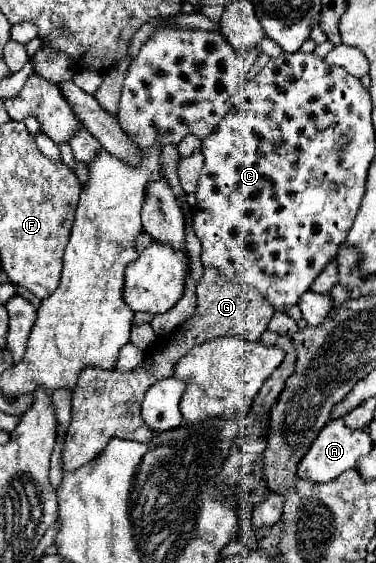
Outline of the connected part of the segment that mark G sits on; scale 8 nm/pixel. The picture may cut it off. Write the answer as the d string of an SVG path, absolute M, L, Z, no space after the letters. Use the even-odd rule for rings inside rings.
M214 268L204 270L204 276L196 286L196 294L198 294L198 314L184 322L170 338L160 338L150 348L150 354L138 368L130 372L120 372L116 368L102 370L94 366L82 370L72 398L72 422L66 434L64 446L66 452L62 452L64 470L76 470L78 466L90 462L94 456L102 452L102 448L108 444L112 436L136 442L150 440L154 432L146 426L146 422L140 416L140 402L146 390L154 382L172 376L174 364L196 344L220 336L240 336L246 340L260 340L260 334L266 330L274 314L272 306L258 294L258 290L250 286L232 284Z

